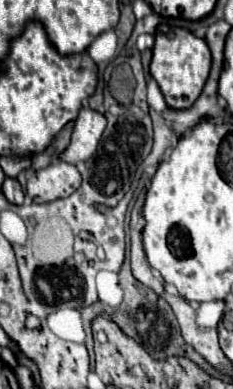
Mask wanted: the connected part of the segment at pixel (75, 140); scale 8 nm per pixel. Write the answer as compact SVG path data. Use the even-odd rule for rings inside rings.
M89 107L81 109L73 127L71 145L65 149L61 159L71 165L77 165L79 161L87 161L95 153L105 127L107 127L107 121L101 113Z

